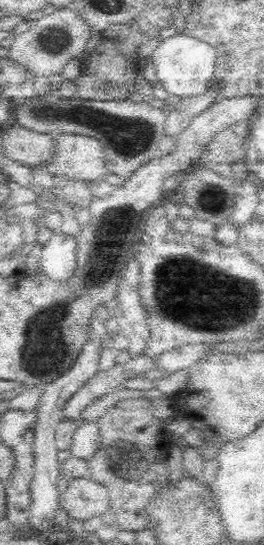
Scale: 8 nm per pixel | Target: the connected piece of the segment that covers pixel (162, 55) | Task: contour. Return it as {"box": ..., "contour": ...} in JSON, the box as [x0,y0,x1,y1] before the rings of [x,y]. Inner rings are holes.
{"box":[150,33,217,96],"contour":[[[185,33],[175,34],[171,38],[159,40],[159,45],[151,53],[152,65],[150,70],[157,68],[157,78],[169,94],[175,96],[197,96],[209,89],[209,82],[215,78],[217,54],[213,46],[207,42]]]}

